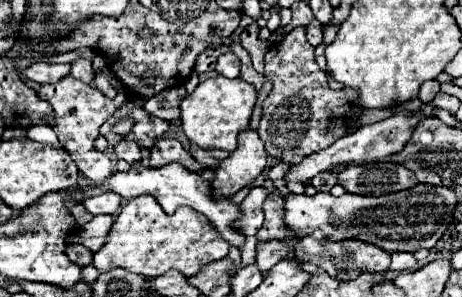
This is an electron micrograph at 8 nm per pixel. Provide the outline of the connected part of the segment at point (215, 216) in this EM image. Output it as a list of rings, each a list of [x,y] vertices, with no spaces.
[[[133,163],[129,167],[129,171],[113,173],[109,179],[105,179],[103,185],[87,185],[83,189],[71,191],[69,199],[75,201],[75,203],[81,203],[87,197],[101,195],[101,193],[107,193],[107,191],[113,191],[113,193],[121,195],[123,199],[133,199],[133,197],[139,197],[139,195],[153,195],[157,199],[157,203],[163,207],[165,213],[173,213],[177,207],[183,207],[183,205],[193,207],[195,211],[203,213],[213,223],[217,233],[227,243],[231,243],[231,245],[241,249],[241,245],[245,241],[245,237],[231,227],[231,223],[239,217],[237,205],[233,205],[231,199],[215,199],[213,193],[211,193],[211,183],[203,181],[199,173],[191,173],[185,167],[181,167],[179,163],[169,163],[169,165],[163,165],[163,167],[149,167],[149,165],[143,165],[143,163]]]

